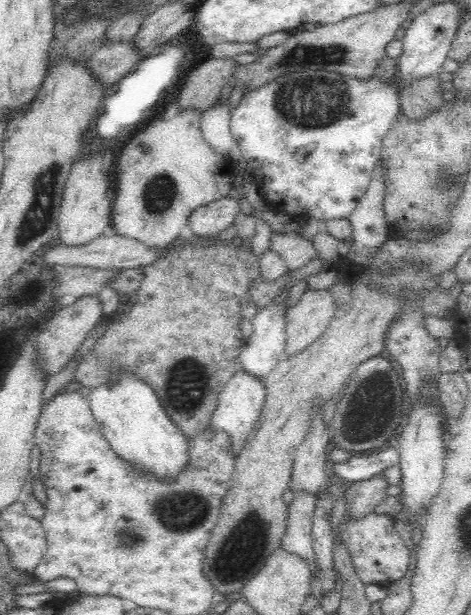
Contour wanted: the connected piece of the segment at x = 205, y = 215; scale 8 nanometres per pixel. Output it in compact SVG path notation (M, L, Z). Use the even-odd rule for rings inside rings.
M227 196L197 208L188 224L196 236L217 236L234 223L239 208L239 198Z

